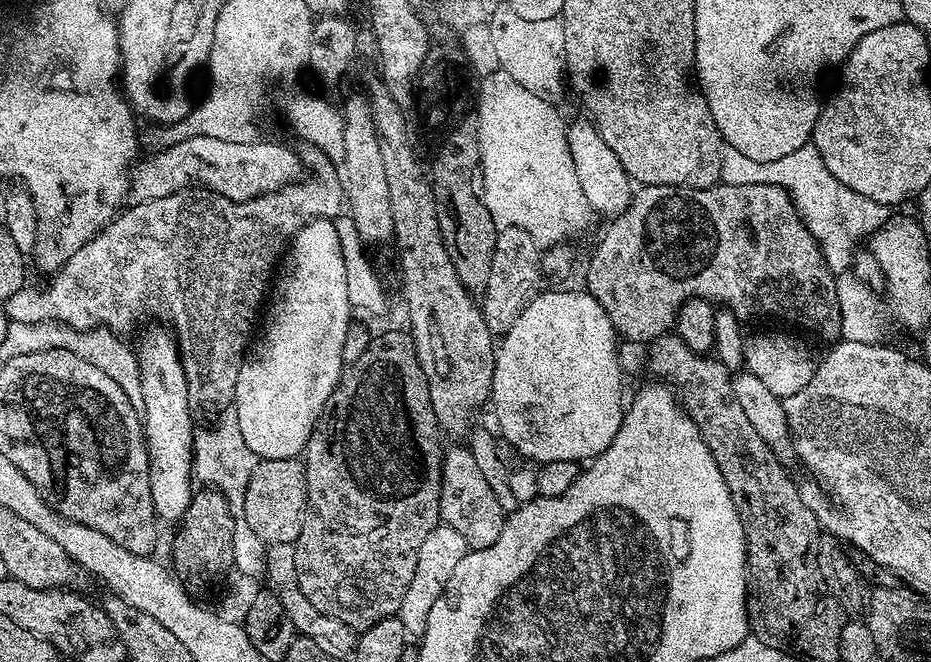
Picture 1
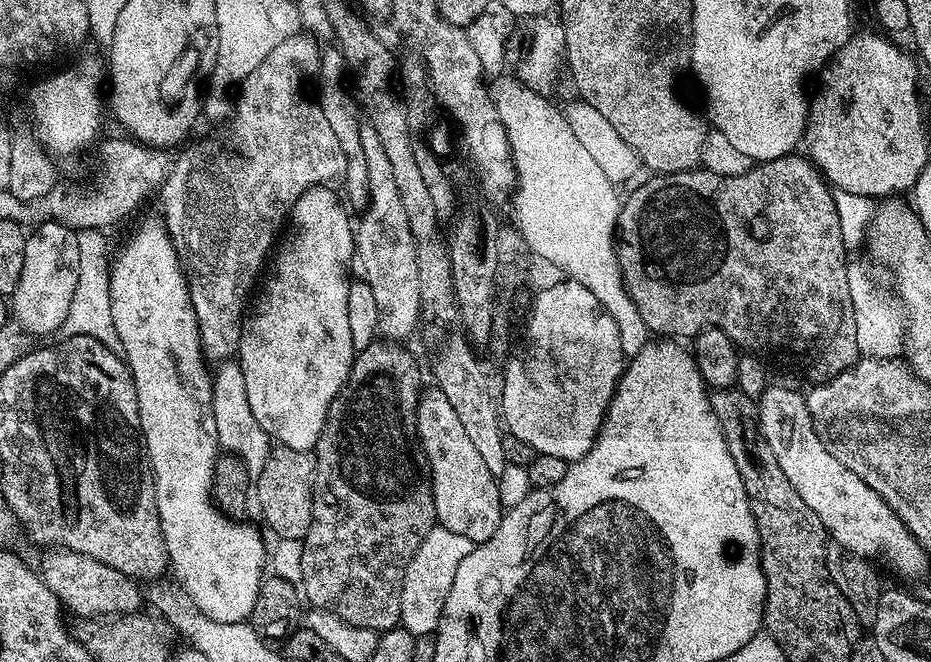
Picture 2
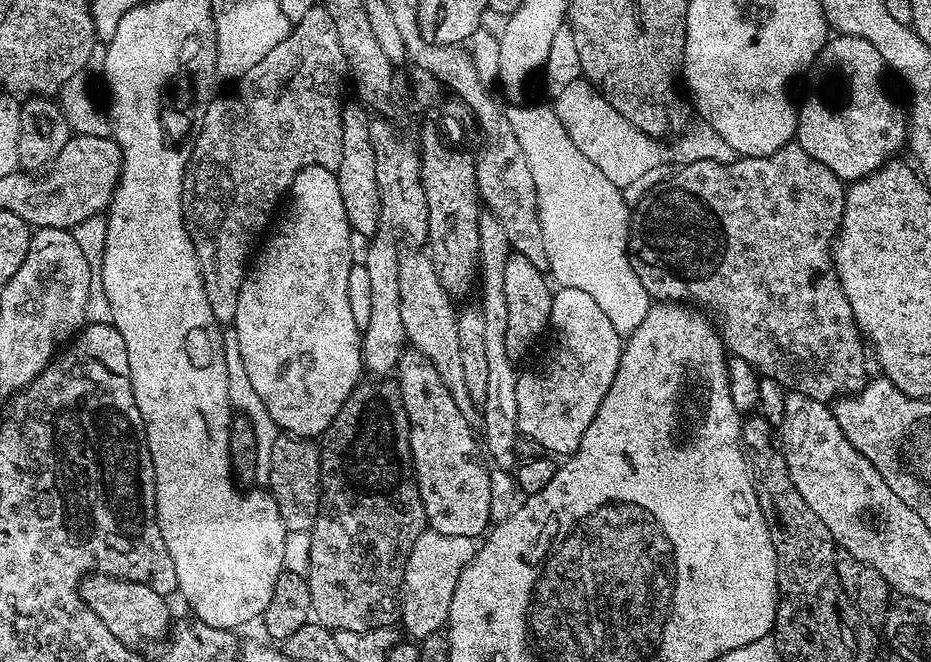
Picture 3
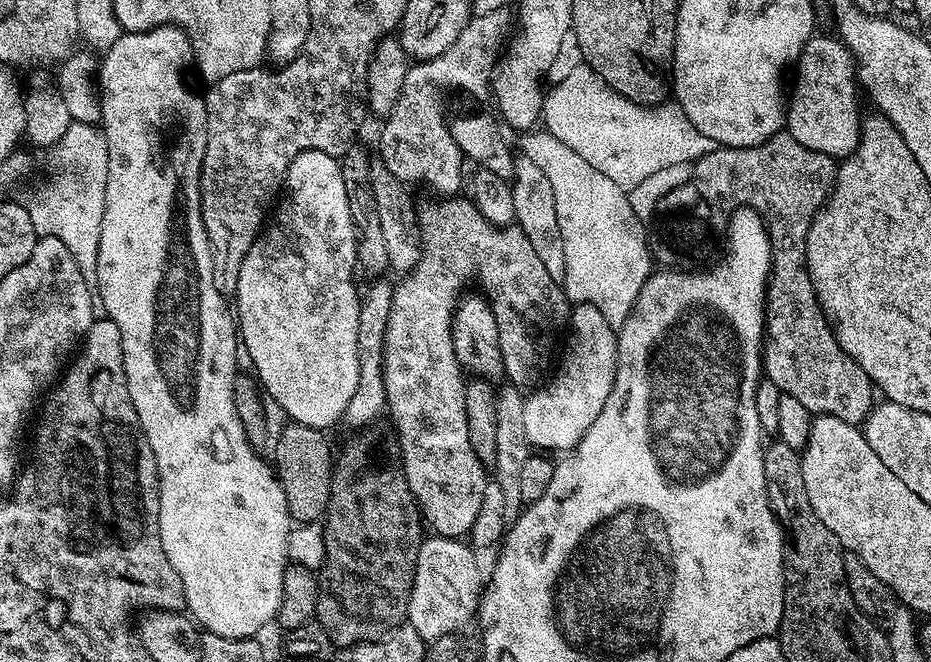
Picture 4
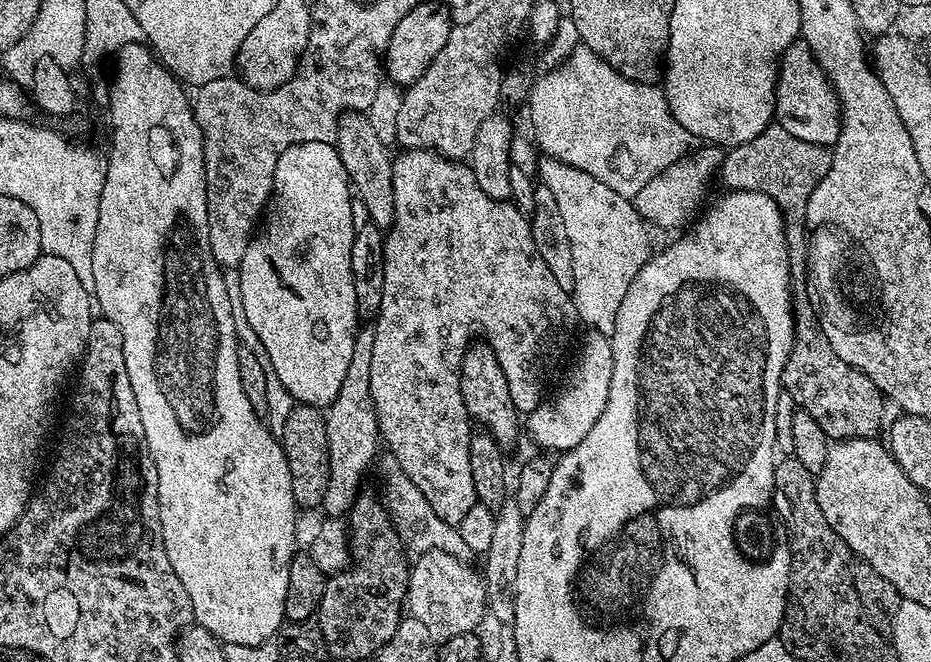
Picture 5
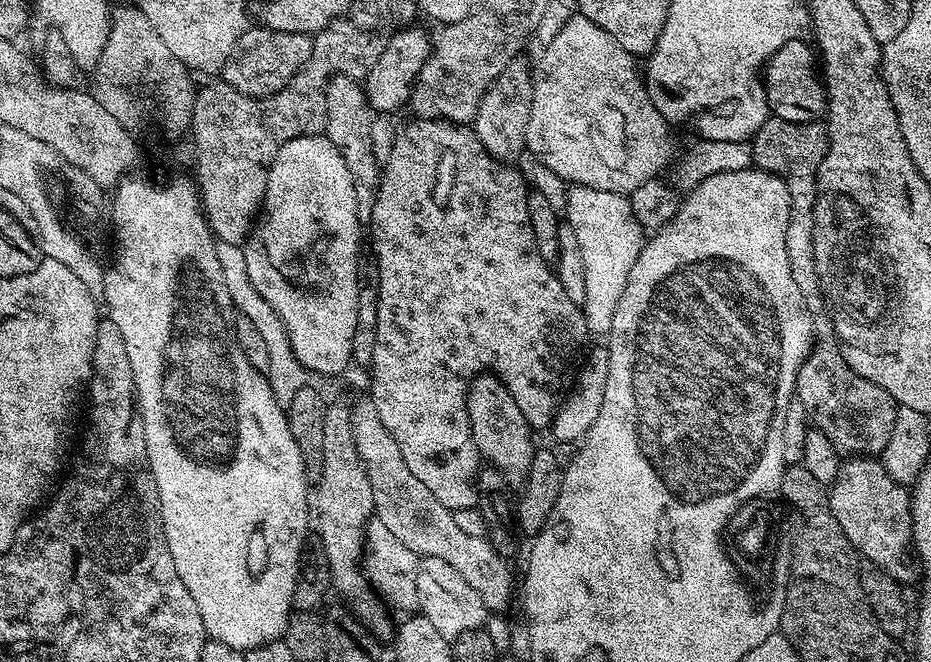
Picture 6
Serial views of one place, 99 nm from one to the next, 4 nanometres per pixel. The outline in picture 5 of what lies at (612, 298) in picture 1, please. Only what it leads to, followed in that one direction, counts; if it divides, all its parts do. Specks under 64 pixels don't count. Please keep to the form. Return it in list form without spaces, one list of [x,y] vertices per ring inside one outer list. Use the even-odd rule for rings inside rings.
[[[773,122],[766,130],[762,130],[762,134],[758,134],[758,138],[750,138],[750,142],[727,149],[718,171],[718,180],[725,184],[725,189],[749,188],[752,192],[761,192],[774,198],[784,216],[788,270],[792,273],[792,283],[796,286],[803,285],[808,275],[808,233],[804,222],[806,202],[810,202],[814,186],[818,186],[826,170],[830,170],[831,161],[832,150],[829,145],[794,138],[794,134],[789,134],[787,130],[782,130],[780,124]],[[797,307],[794,312],[796,333],[792,339],[792,352],[786,358],[784,373],[780,379],[782,388],[790,392],[790,397],[793,398],[799,411],[811,414],[816,419],[829,441],[866,440],[875,437],[876,431],[884,424],[882,418],[884,393],[878,390],[878,386],[874,386],[874,382],[870,382],[870,378],[866,378],[866,374],[862,374],[862,370],[842,362],[842,358],[834,354],[834,346],[830,346],[828,332],[820,327],[820,319],[816,317],[815,307],[807,307]]]

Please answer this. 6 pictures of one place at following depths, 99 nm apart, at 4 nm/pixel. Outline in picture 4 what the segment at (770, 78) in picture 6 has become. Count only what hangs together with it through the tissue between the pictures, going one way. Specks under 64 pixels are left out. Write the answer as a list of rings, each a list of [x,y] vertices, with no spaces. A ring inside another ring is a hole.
[[[813,34],[802,50],[800,59],[794,65],[796,85],[790,88],[790,99],[786,104],[786,131],[789,136],[793,136],[795,140],[802,142],[802,146],[810,150],[818,150],[833,158],[843,158],[854,152],[860,141],[862,89],[858,83],[856,57],[843,40],[835,35],[832,35],[833,37],[820,35]]]

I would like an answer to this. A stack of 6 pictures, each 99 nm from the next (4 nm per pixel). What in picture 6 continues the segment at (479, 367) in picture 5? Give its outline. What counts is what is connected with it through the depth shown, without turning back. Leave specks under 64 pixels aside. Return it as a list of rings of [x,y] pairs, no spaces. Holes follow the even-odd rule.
[[[480,373],[469,381],[467,392],[467,414],[470,418],[471,436],[477,453],[488,460],[489,465],[501,475],[509,487],[521,487],[529,474],[530,464],[536,449],[533,431],[521,413],[512,394],[503,382],[492,373]]]

